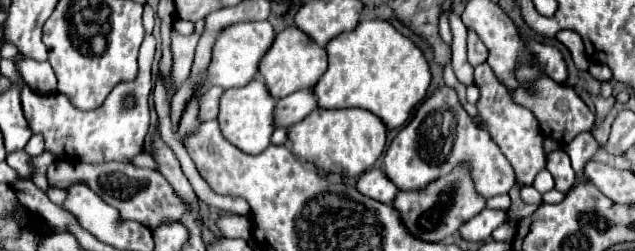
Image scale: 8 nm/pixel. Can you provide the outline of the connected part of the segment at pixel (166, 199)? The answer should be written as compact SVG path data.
M54 162L46 170L46 178L50 186L58 188L68 188L72 184L86 184L110 206L116 206L124 220L136 220L148 228L156 228L166 220L178 220L182 214L190 210L190 204L174 192L174 188L166 182L166 178L162 178L158 170L136 168L126 162L102 162L102 164Z

